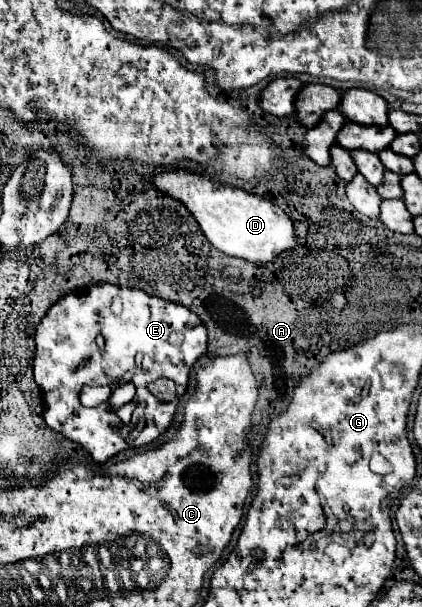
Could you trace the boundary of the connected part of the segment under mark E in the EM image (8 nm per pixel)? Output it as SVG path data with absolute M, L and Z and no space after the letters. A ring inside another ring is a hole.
M97 284L97 286L87 286L81 294L67 294L67 296L63 296L63 298L59 298L59 302L57 304L53 304L49 310L47 310L47 314L43 316L43 320L39 322L39 326L37 326L37 332L35 332L35 346L37 346L37 352L35 352L35 362L33 362L33 374L35 374L35 382L37 382L37 386L41 388L41 394L43 394L43 400L45 400L45 408L43 408L43 418L45 418L45 422L47 422L47 426L49 428L53 428L53 430L57 430L57 432L61 432L63 436L67 436L69 440L73 440L73 442L79 442L89 454L91 454L91 458L97 462L97 464L103 464L105 460L109 460L111 456L115 456L117 452L121 452L121 450L127 450L127 448L131 448L131 446L137 446L137 424L139 424L139 420L141 418L145 418L145 426L141 428L141 432L143 432L143 442L153 442L155 438L159 438L167 428L169 428L169 424L171 424L171 420L173 420L173 416L175 416L175 402L159 402L151 392L149 392L149 384L151 382L155 382L157 378L169 378L169 380L173 380L175 382L175 386L177 386L177 396L181 396L183 392L185 392L185 388L187 388L187 378L189 378L189 370L191 370L191 366L197 362L197 358L201 356L201 354L205 354L205 350L207 350L207 330L205 330L205 326L203 326L203 322L201 322L201 318L197 316L197 314L193 314L189 308L185 308L185 306L181 306L179 302L169 302L169 300L163 300L163 298L157 298L157 296L151 296L151 294L145 294L143 290L137 290L137 288L129 288L129 286L113 286L113 284ZM97 336L103 336L103 340L105 340L105 346L103 346L103 352L97 348L97 344L95 344L95 338ZM137 354L141 354L141 364L137 364L135 362L135 356ZM89 362L89 368L91 368L91 382L97 382L97 380L101 380L101 382L97 382L97 384L93 385L109 385L115 380L121 380L123 376L123 372L125 370L135 370L135 376L133 376L133 384L137 386L137 410L133 412L133 418L131 418L131 424L127 424L127 426L123 426L123 422L115 416L115 412L111 410L111 408L107 408L107 406L95 406L95 408L83 408L81 404L79 404L79 392L81 392L81 388L84 385L92 385L85 384L83 382L83 374L79 374L79 368L81 366L85 366Z

